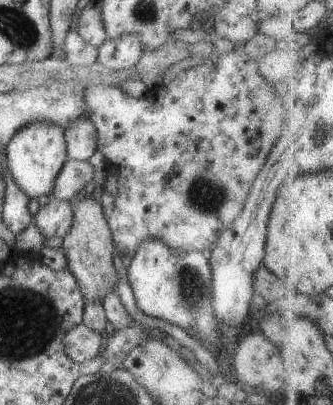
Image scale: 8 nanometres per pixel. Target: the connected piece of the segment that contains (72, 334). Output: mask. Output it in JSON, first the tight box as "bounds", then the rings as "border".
{"bounds":[62,323,100,363],"border":[[[80,323],[62,336],[63,350],[72,361],[82,363],[99,355],[100,340],[100,334]]]}

